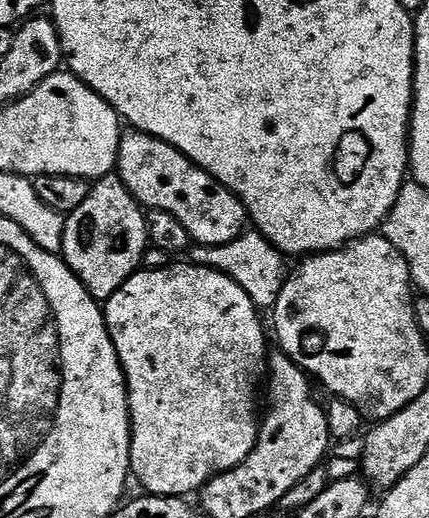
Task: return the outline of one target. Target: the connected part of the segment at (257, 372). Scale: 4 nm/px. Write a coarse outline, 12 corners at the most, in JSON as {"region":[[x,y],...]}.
{"region":[[186,260],[103,306],[131,474],[193,496],[257,446],[262,311]]}

